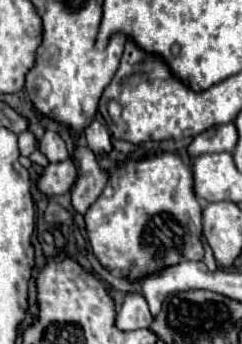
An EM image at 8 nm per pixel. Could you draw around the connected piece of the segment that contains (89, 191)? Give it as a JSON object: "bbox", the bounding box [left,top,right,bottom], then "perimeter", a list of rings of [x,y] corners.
{"bbox":[71,147,109,213],"perimeter":[[[77,147],[75,157],[79,161],[79,179],[71,191],[71,203],[79,213],[87,213],[87,209],[97,201],[99,193],[103,193],[109,171],[105,171],[95,161],[95,155],[85,147]]]}

